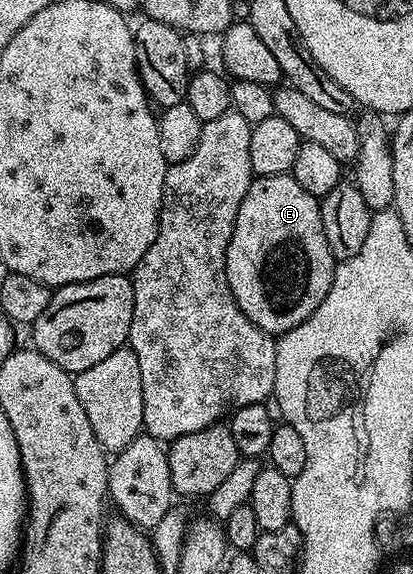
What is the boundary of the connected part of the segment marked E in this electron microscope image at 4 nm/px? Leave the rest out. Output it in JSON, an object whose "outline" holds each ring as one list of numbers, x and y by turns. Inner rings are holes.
{"outline":[[292,173,254,177,251,188,247,188,247,196,243,196,243,204,239,204,239,216,235,220,231,244,227,244,227,264,225,267,227,268,229,287,239,304,239,308,247,316,247,320,251,320,251,324,258,326,264,334,280,336,291,328,303,324,303,320,307,320,311,316,311,312,315,312,315,308,319,308,319,304,323,304,323,300,333,283,335,269,335,259,327,244,327,232,323,232,320,201,315,196,311,196,311,192,307,192,307,188,303,188,303,184,299,184,299,180,295,180]]}

